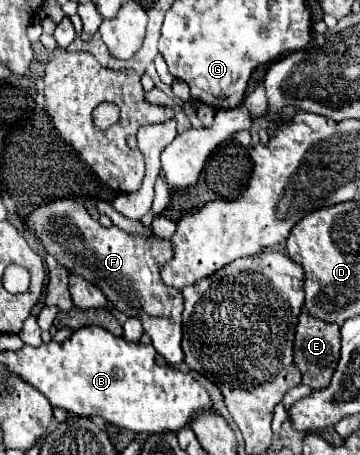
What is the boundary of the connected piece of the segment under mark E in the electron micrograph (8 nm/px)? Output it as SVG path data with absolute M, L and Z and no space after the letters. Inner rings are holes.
M304 309L298 319L298 329L296 329L296 359L294 363L302 371L302 383L308 385L314 391L326 389L332 373L336 371L336 363L340 361L340 331L336 323L326 323L322 319L316 319L308 315Z

